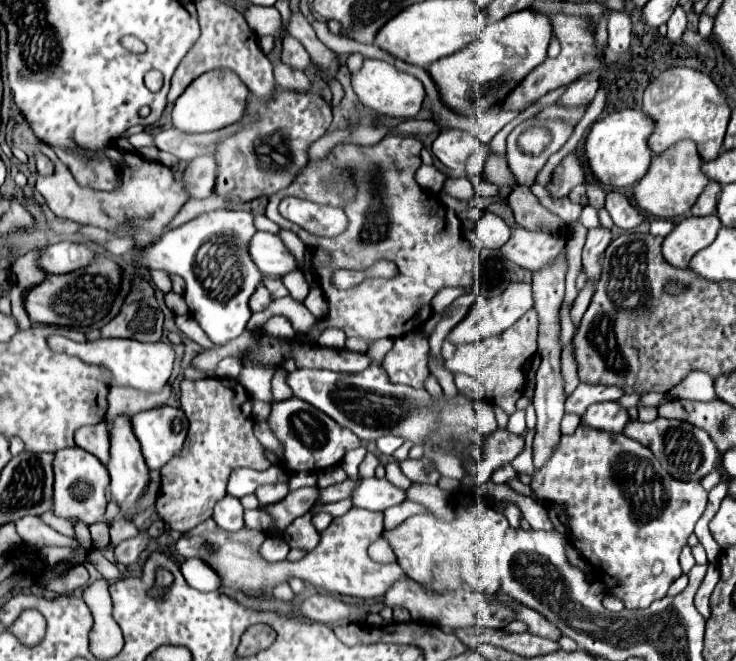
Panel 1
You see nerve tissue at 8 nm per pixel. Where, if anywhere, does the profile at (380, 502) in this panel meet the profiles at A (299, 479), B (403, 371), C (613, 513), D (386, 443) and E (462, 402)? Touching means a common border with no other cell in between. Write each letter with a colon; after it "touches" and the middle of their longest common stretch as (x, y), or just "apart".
A: apart
B: apart
C: apart
D: apart
E: apart

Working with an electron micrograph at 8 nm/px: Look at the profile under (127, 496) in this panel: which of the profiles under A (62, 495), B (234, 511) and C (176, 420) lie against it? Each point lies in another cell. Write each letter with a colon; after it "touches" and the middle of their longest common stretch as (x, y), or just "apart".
A: touches (109, 481)
B: apart
C: touches (139, 444)

